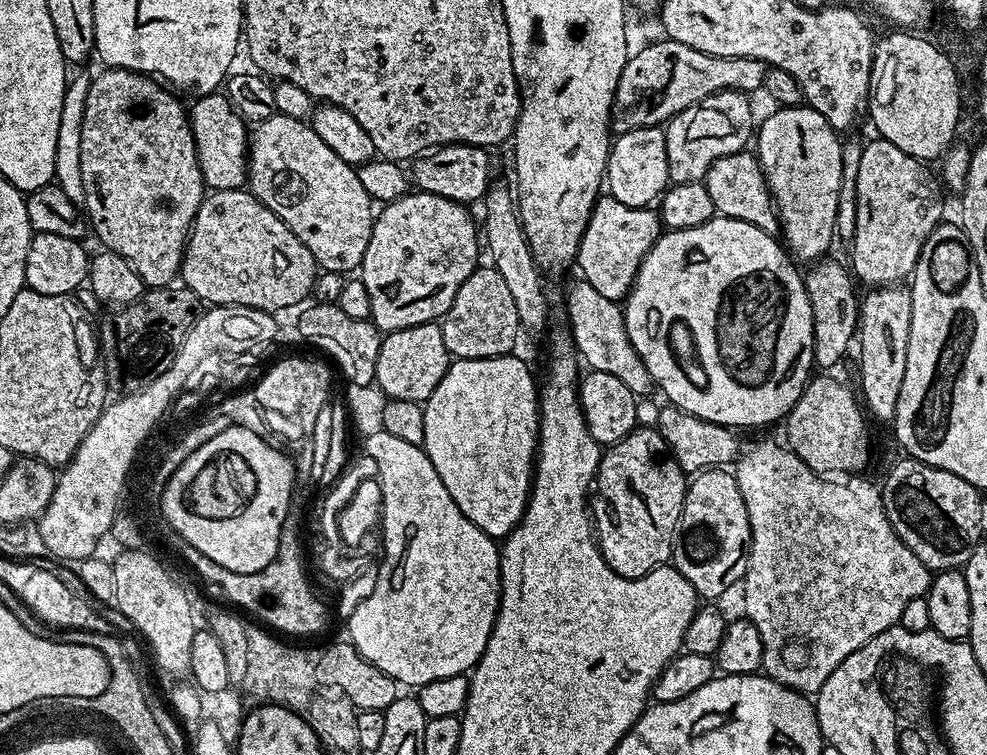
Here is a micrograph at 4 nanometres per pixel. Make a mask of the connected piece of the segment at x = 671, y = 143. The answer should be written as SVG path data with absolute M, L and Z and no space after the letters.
M742 92L710 94L702 102L682 110L664 128L668 179L672 184L699 184L707 177L710 166L720 158L749 147L754 136L750 102Z

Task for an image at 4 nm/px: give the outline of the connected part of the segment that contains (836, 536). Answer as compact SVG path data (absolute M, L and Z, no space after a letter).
M756 444L752 449L745 451L743 455L735 461L734 475L738 486L742 490L742 496L746 502L746 512L750 518L752 527L752 545L748 555L748 565L746 574L742 581L744 588L744 612L743 615L754 626L758 626L758 634L762 634L762 650L764 651L763 671L771 680L777 680L779 684L784 684L788 688L801 694L815 694L820 691L820 687L834 674L834 670L854 650L866 646L870 638L885 632L887 628L895 628L900 623L902 610L906 610L909 602L914 602L914 598L919 596L927 597L929 588L933 582L933 573L923 562L918 559L898 538L898 534L890 526L886 518L884 509L884 497L881 489L876 488L864 478L852 478L849 484L839 484L839 479L829 478L827 475L810 470L802 458L798 458L792 453L791 448L776 444Z

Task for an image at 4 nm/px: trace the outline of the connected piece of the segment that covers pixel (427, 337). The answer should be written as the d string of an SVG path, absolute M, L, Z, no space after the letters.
M439 323L410 326L397 332L389 332L381 339L374 384L385 392L388 400L423 402L430 398L430 394L434 394L449 363L450 357Z

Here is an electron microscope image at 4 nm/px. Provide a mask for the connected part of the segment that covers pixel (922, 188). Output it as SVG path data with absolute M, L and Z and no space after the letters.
M872 138L863 147L857 180L857 232L850 243L850 268L857 281L865 280L868 286L888 286L915 272L924 243L942 220L942 188L925 161L898 150L894 142Z

